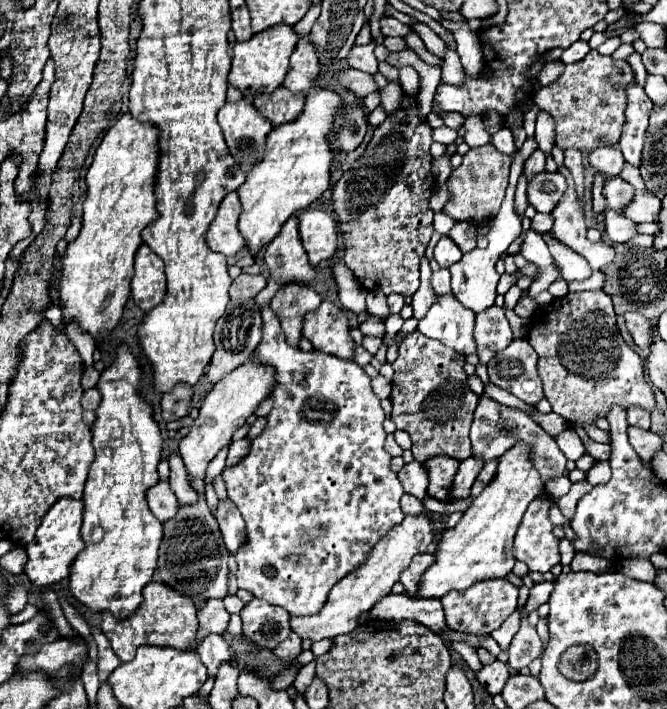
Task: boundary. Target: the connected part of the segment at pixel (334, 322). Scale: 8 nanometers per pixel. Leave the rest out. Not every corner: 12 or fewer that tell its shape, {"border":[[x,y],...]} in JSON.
{"border":[[331,302],[305,316],[319,352],[355,360],[347,316]]}

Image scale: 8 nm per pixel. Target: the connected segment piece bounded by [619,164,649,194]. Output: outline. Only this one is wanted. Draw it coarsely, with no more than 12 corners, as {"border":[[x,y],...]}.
{"border":[[629,164],[621,170],[627,180],[637,192],[649,192],[637,168]]}

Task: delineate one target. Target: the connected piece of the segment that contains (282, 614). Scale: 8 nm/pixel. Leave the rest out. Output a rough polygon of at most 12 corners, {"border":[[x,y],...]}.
{"border":[[259,598],[245,604],[243,638],[275,650],[291,634],[289,612]]}

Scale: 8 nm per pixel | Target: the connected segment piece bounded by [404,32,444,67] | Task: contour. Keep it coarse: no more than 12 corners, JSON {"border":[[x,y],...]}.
{"border":[[411,32],[404,38],[409,49],[425,62],[442,67],[444,60],[430,53]]}

